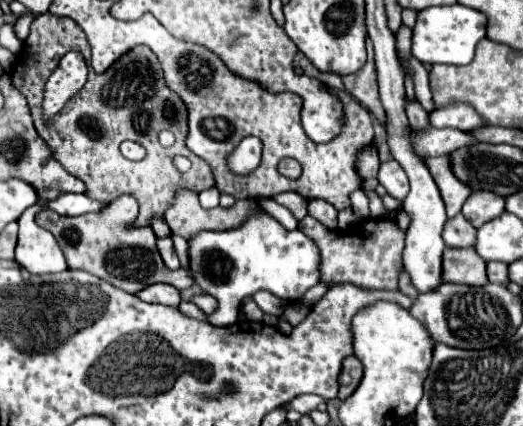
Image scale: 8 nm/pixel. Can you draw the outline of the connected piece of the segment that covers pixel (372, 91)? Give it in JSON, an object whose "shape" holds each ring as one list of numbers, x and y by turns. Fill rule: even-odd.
{"shape":[[366,38,367,61,362,67,362,71,356,71,354,75,346,75,342,77,342,83,346,87,346,91,360,101,362,105,366,105,372,115,382,123,386,119,386,113,382,111,382,103,378,97,378,77,376,77,376,67,374,67,374,49,372,41]]}

